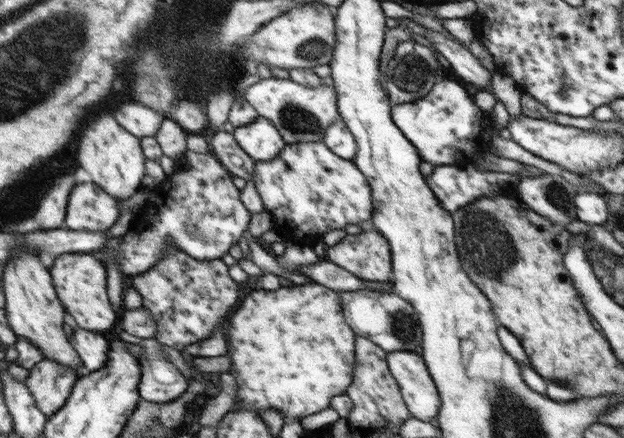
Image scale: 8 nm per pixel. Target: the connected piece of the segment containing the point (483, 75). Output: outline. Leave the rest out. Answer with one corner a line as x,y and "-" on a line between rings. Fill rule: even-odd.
427,29
425,38
432,43
438,54
444,56
452,65
452,70
466,83
477,86
480,90
491,92
492,74
476,60
468,47
455,43
442,33

